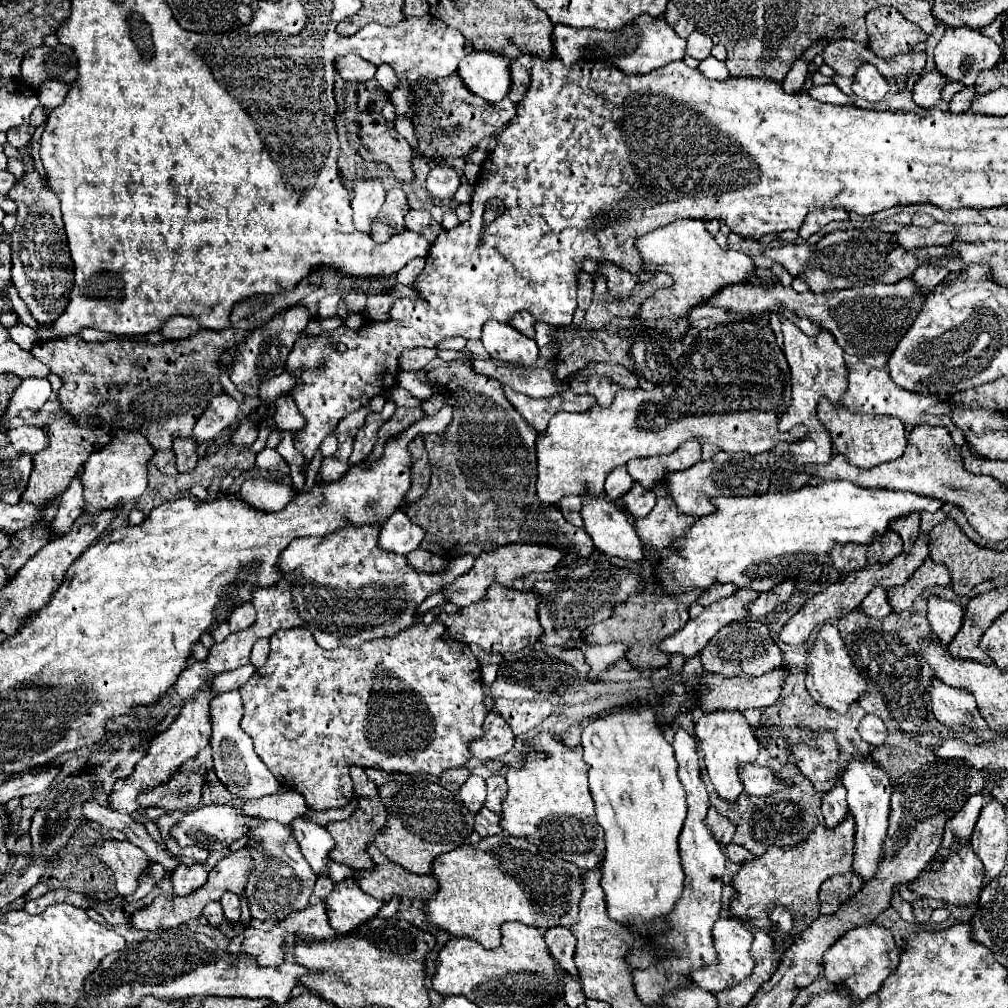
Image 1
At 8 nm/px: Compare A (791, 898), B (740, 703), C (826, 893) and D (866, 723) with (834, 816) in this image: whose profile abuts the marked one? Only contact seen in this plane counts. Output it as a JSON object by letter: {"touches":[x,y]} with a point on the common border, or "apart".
{"A":{"touches":[837,826]},"B":"apart","C":"apart","D":"apart"}

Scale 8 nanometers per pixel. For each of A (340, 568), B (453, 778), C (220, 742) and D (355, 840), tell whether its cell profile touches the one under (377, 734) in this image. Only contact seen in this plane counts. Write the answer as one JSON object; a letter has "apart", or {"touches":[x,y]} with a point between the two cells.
{"A":{"touches":[337,646]},"B":{"touches":[450,769]},"C":{"touches":[252,741]},"D":{"touches":[352,778]}}

